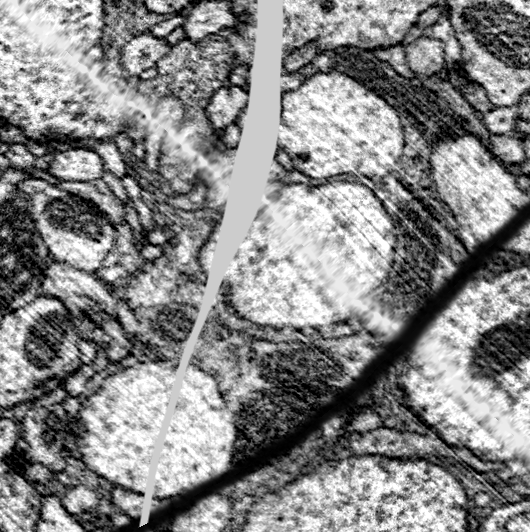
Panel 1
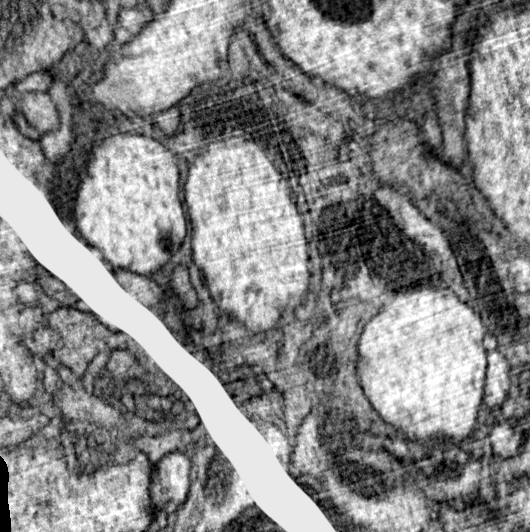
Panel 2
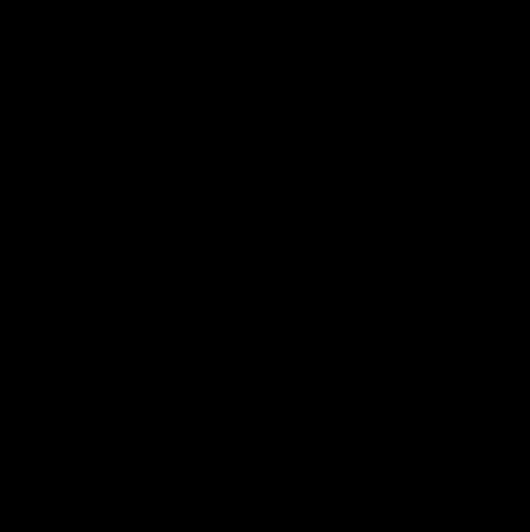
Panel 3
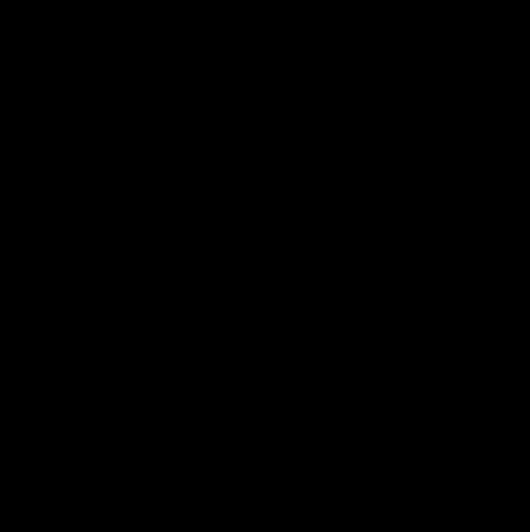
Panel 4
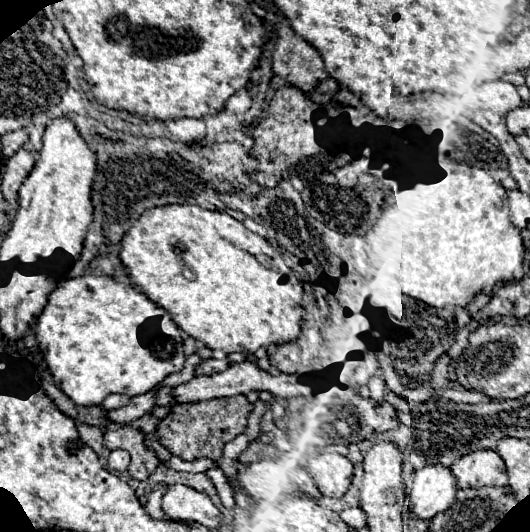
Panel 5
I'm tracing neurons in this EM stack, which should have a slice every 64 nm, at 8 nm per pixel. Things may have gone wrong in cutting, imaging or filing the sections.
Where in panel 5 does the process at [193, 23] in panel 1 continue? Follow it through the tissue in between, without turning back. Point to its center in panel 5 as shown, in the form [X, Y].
[119, 459]

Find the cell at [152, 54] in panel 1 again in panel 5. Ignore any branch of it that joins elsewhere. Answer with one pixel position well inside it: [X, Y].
[256, 479]

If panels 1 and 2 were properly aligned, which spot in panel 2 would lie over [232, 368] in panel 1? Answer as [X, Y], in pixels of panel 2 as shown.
[353, 304]

